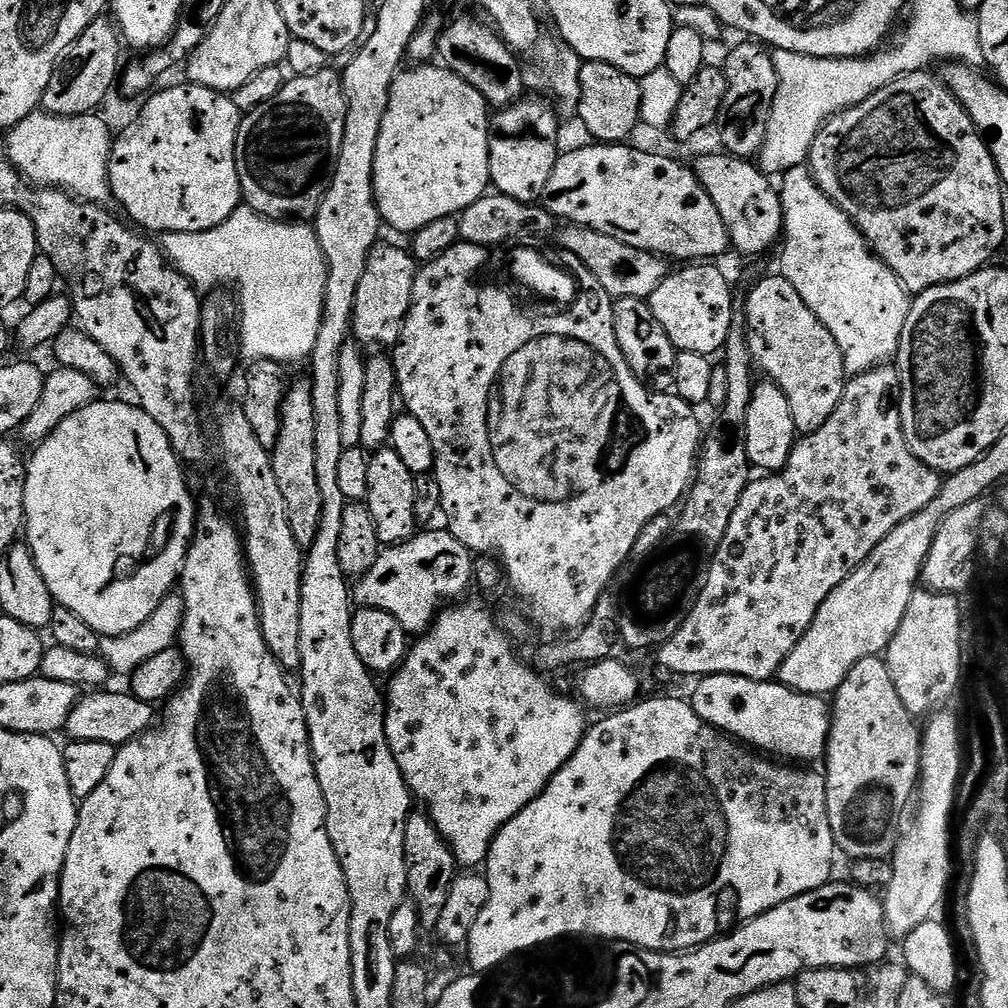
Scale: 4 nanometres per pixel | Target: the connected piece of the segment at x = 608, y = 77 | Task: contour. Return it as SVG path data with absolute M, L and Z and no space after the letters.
M590 60L580 65L580 103L578 120L584 123L591 139L605 144L619 144L641 123L642 90L635 76L628 76L609 64Z

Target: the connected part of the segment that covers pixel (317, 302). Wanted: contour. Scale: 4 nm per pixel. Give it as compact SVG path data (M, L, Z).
M241 206L236 209L222 226L214 226L205 232L166 232L159 237L159 247L165 256L168 257L168 263L173 268L179 270L187 280L191 280L200 290L216 290L221 286L232 286L228 284L237 284L240 287L238 291L238 331L240 333L239 351L242 353L245 361L255 362L257 360L270 360L277 354L275 352L288 352L291 348L304 348L310 350L314 342L318 342L318 330L324 317L324 295L326 294L326 282L328 281L328 259L322 254L322 246L316 237L315 227L309 226L304 222L285 222L283 220L269 220L267 216L259 216L253 208Z

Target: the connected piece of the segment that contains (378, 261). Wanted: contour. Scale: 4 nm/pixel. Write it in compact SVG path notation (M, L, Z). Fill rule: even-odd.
M377 243L370 250L370 258L366 262L362 282L358 282L356 295L354 336L361 345L369 344L372 350L388 350L400 341L404 319L412 305L418 271L417 261L407 247L395 248L392 244L384 243Z

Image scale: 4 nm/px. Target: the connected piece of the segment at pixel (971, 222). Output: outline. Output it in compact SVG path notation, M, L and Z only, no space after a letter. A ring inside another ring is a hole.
M928 70L912 72L909 76L890 82L890 86L866 98L866 102L833 116L824 123L824 127L814 138L812 150L807 159L817 186L855 222L856 229L867 240L868 247L884 261L884 265L912 294L919 294L939 284L949 284L966 278L972 272L979 272L991 261L988 259L999 250L1000 243L1004 240L1004 192L1006 188L1000 183L1000 175L988 149L988 141L976 129L970 114L966 114L962 102L958 102L958 98L944 85L943 79L939 75L931 76L932 74Z

